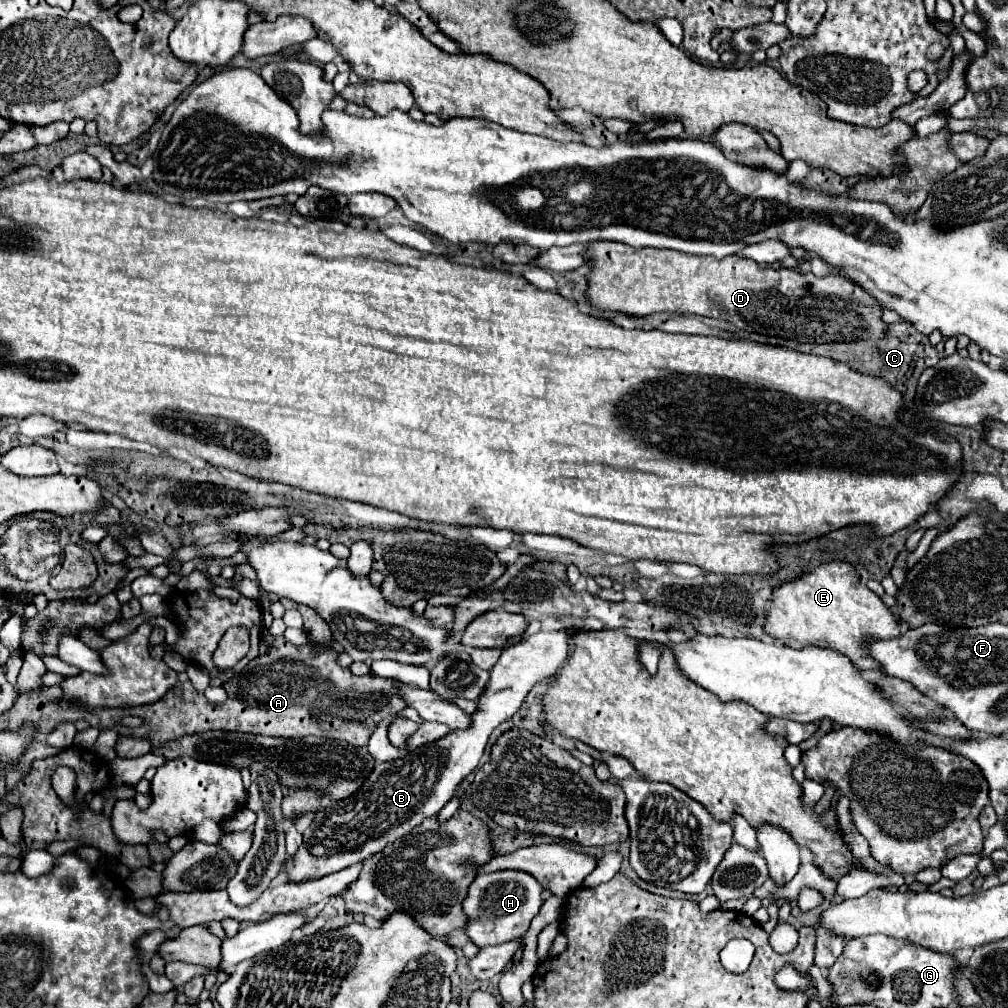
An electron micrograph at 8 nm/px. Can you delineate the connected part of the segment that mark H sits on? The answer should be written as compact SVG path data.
M495 871L475 877L463 901L469 939L477 947L521 939L527 933L531 919L539 913L543 905L541 891L543 887L539 885L539 881L535 881L535 877L527 875L525 871Z

